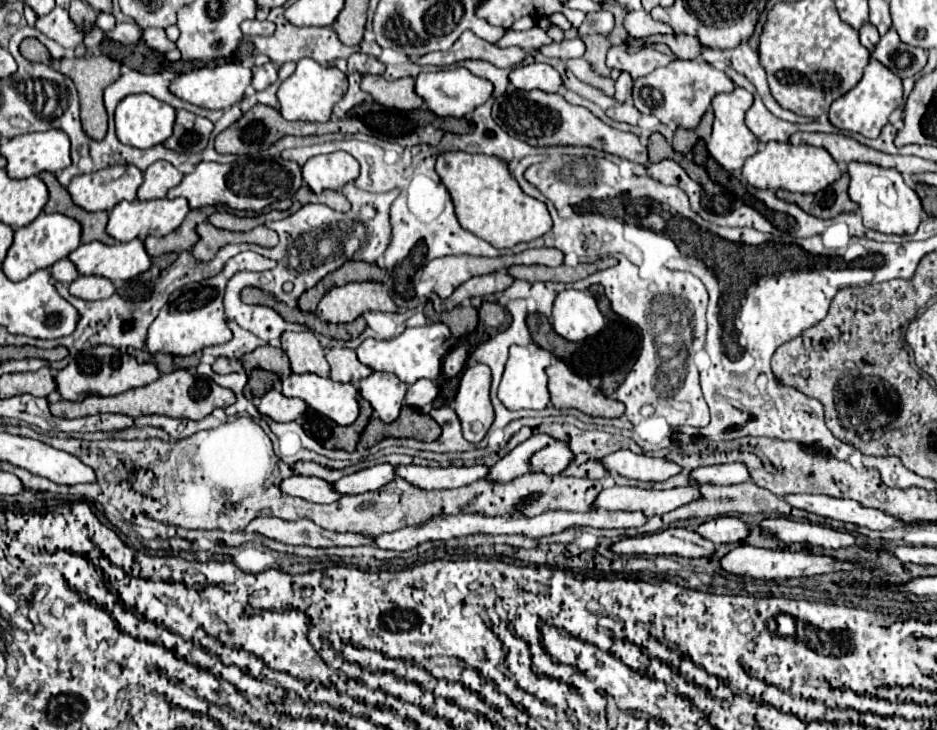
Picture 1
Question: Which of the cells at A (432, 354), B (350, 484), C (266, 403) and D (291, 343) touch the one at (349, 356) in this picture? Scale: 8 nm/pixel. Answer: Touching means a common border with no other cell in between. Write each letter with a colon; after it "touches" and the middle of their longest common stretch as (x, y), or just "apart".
A: touches (361, 361)
B: apart
C: apart
D: touches (328, 363)

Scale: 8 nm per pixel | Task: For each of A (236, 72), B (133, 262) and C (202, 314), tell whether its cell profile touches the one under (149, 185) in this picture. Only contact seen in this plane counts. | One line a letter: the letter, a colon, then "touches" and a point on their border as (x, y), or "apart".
A: apart
B: apart
C: apart

